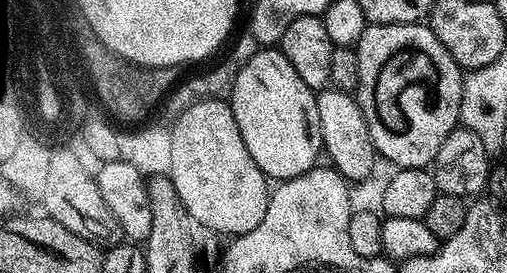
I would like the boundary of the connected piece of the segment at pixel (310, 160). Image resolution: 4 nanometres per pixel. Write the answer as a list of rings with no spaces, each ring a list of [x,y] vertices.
[[[262,47],[239,70],[227,102],[233,107],[235,122],[239,122],[247,154],[255,158],[259,170],[270,181],[302,176],[318,163],[317,155],[320,157],[323,149],[317,92],[295,74],[295,66],[276,47]]]

